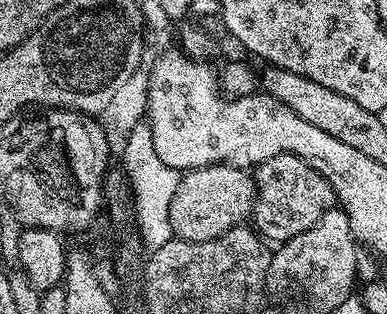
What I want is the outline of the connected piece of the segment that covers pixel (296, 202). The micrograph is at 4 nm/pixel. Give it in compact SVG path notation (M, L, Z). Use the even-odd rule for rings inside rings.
M292 153L273 155L273 159L265 159L265 163L254 166L255 208L253 225L268 242L282 243L301 235L301 231L309 231L321 215L336 208L337 202L333 187L305 159Z

